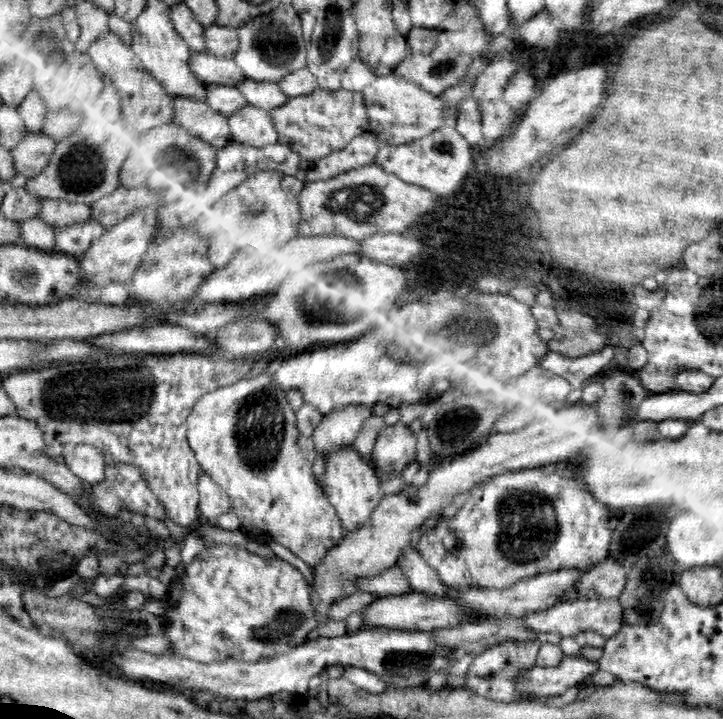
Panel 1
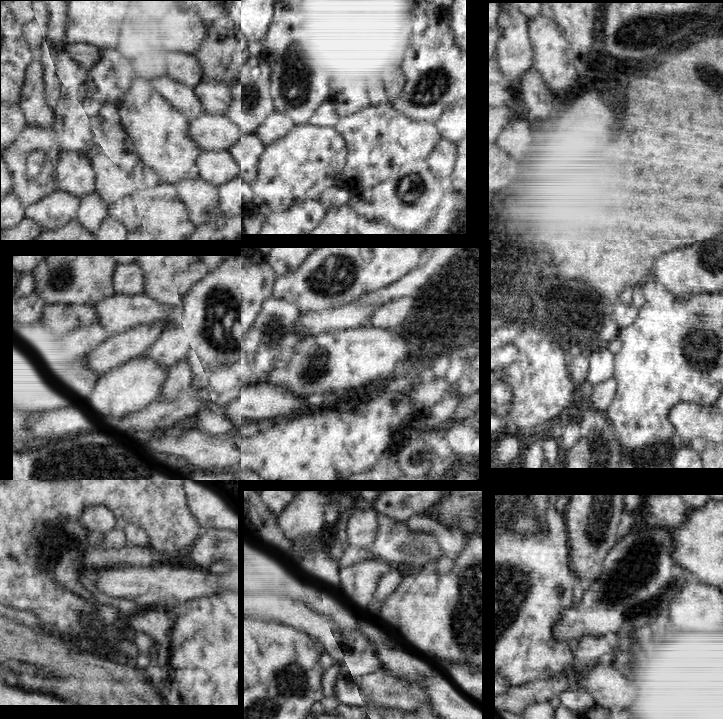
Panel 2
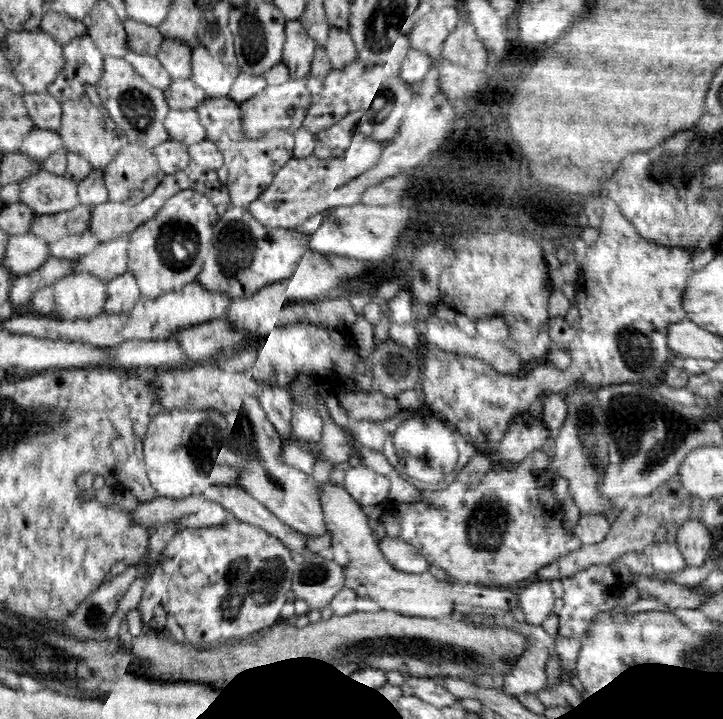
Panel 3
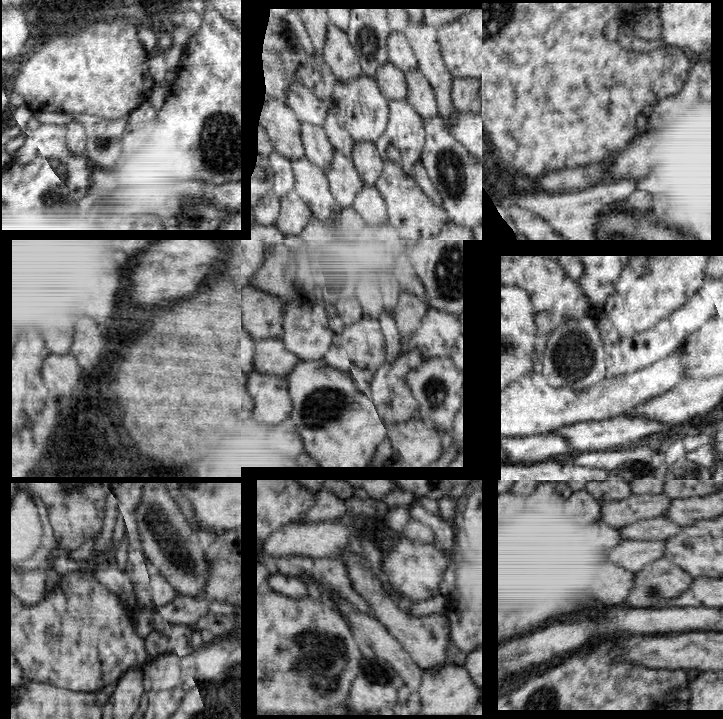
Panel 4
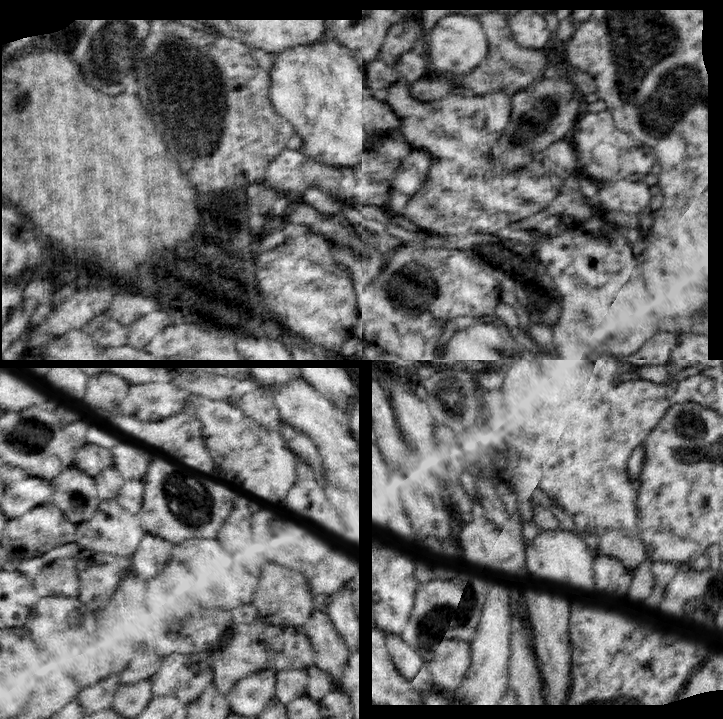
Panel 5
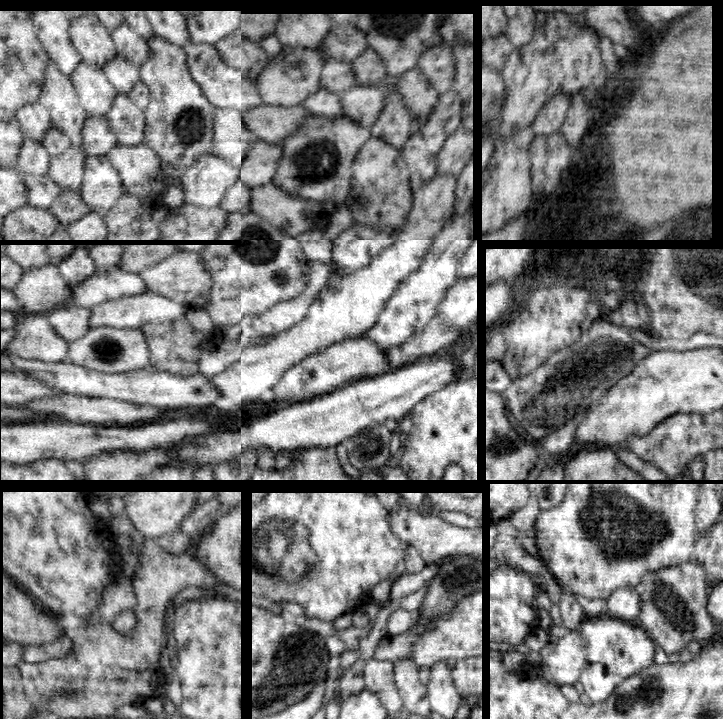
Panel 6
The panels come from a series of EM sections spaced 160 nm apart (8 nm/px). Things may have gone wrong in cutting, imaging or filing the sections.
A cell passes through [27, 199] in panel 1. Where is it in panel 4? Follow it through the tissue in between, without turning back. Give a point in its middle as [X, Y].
[582, 509]

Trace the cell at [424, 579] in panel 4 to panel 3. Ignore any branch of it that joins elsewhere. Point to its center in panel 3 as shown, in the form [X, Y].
[370, 488]

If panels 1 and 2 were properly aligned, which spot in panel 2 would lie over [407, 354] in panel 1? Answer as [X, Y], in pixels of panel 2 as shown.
[360, 424]

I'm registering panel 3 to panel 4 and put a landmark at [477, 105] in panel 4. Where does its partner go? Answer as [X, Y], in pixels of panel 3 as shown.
[163, 56]

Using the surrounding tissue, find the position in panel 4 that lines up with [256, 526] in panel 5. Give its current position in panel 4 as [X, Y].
[562, 269]

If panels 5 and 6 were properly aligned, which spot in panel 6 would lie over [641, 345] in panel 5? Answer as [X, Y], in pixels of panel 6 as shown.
[405, 633]

